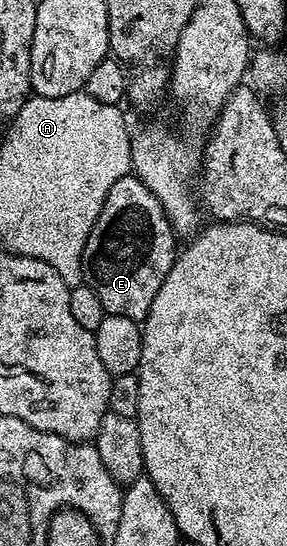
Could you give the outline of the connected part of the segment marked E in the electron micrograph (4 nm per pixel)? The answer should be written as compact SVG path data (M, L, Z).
M130 173L115 181L115 185L101 203L101 212L91 233L85 238L84 282L91 289L95 289L95 293L99 293L99 301L103 301L106 315L131 317L143 321L167 273L171 273L171 265L176 261L178 254L179 239L173 234L173 226L169 224L163 205L159 205L155 193L151 193L151 189L147 189L147 185L143 185L141 179Z

